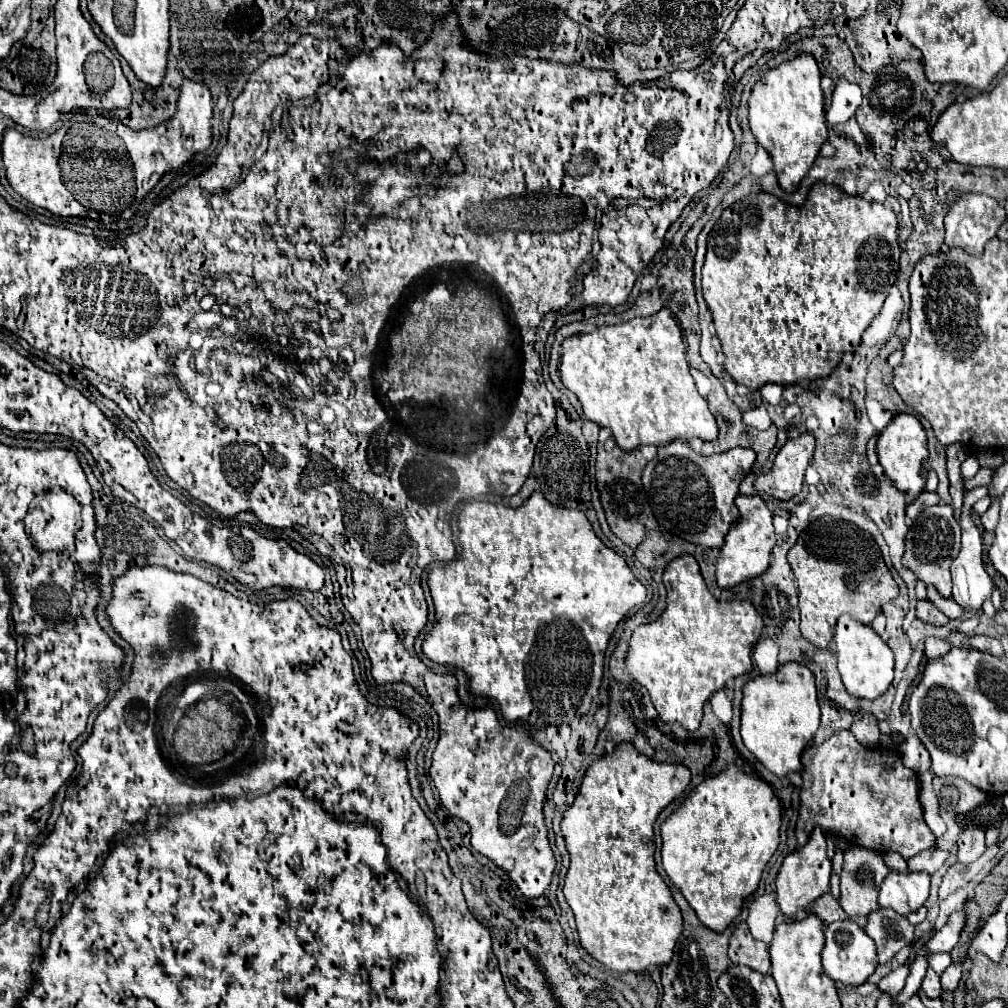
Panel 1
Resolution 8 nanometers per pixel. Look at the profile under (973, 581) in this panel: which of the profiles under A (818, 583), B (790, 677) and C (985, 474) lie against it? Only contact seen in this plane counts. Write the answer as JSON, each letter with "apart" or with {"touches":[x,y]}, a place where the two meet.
{"A":"apart","B":"apart","C":{"touches":[976,487]}}

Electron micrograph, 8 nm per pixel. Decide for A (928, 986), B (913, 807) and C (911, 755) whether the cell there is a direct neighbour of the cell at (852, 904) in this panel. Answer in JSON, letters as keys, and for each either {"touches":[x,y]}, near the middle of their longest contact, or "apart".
{"A":"apart","B":{"touches":[866,848]},"C":"apart"}

